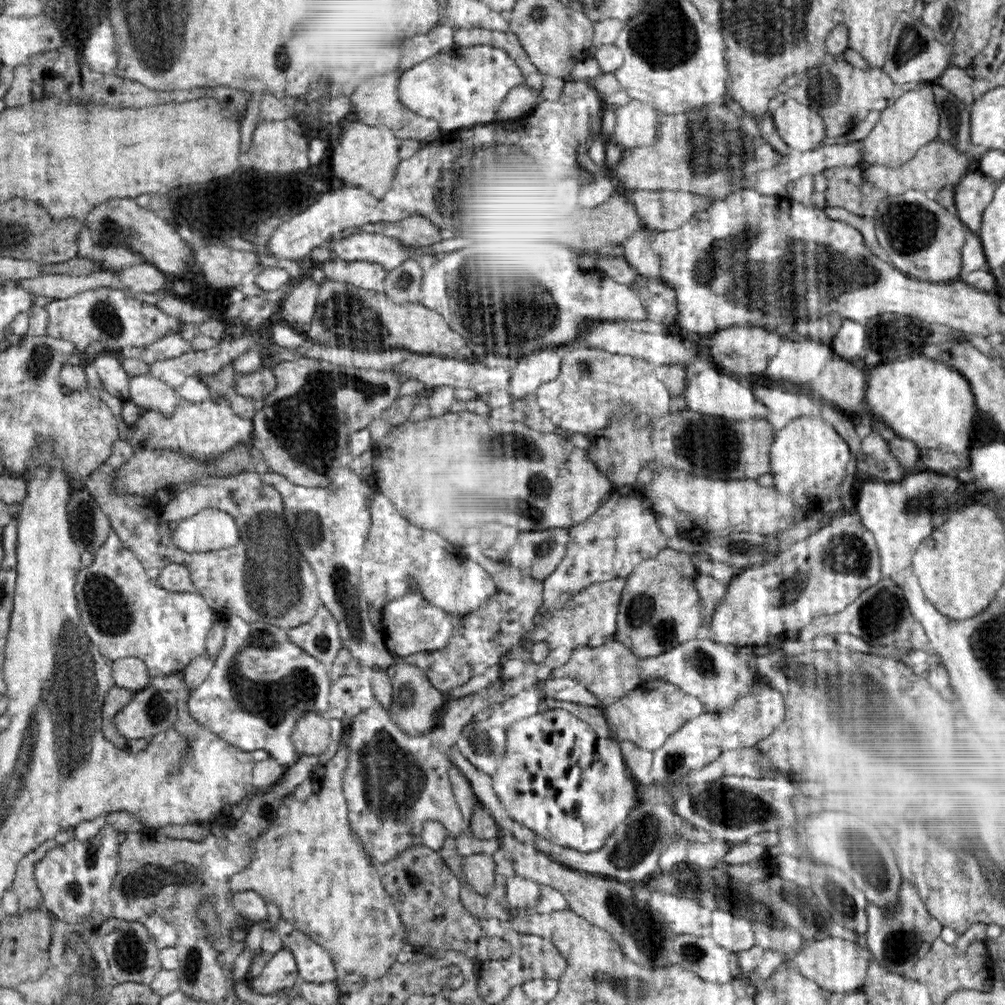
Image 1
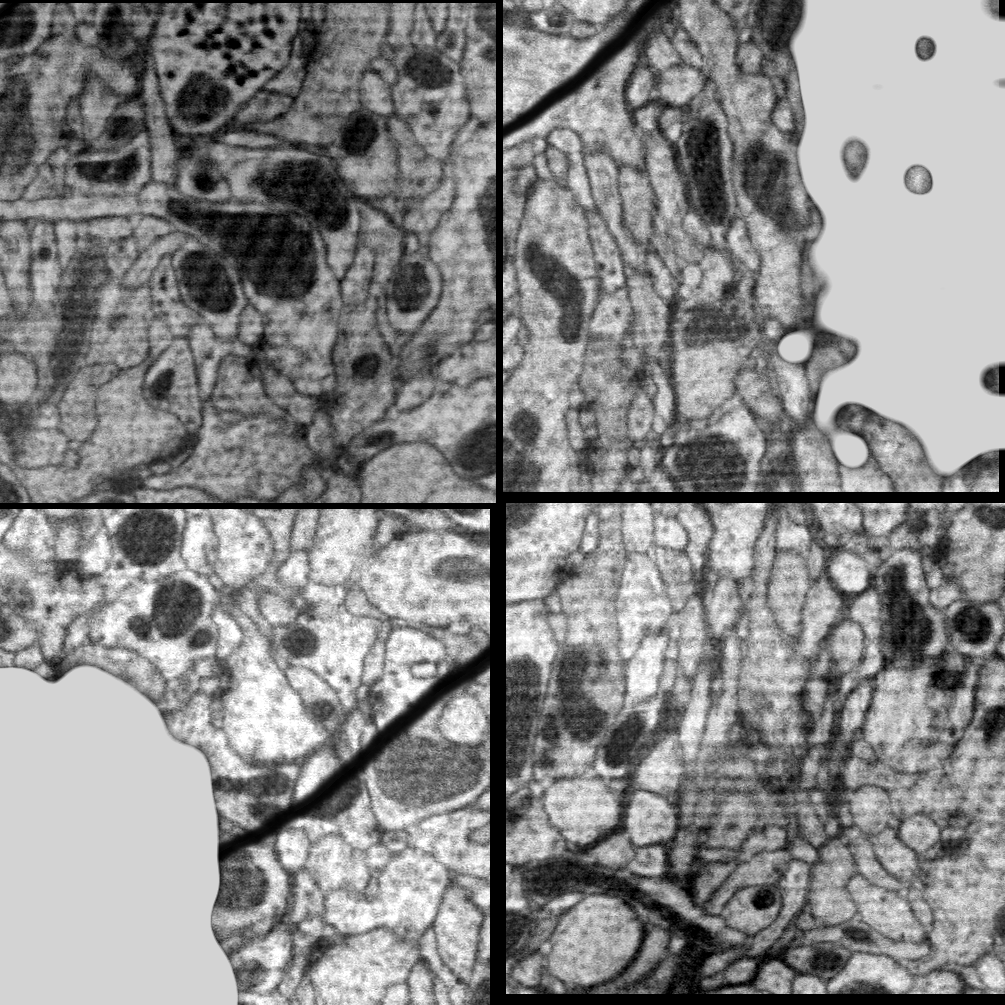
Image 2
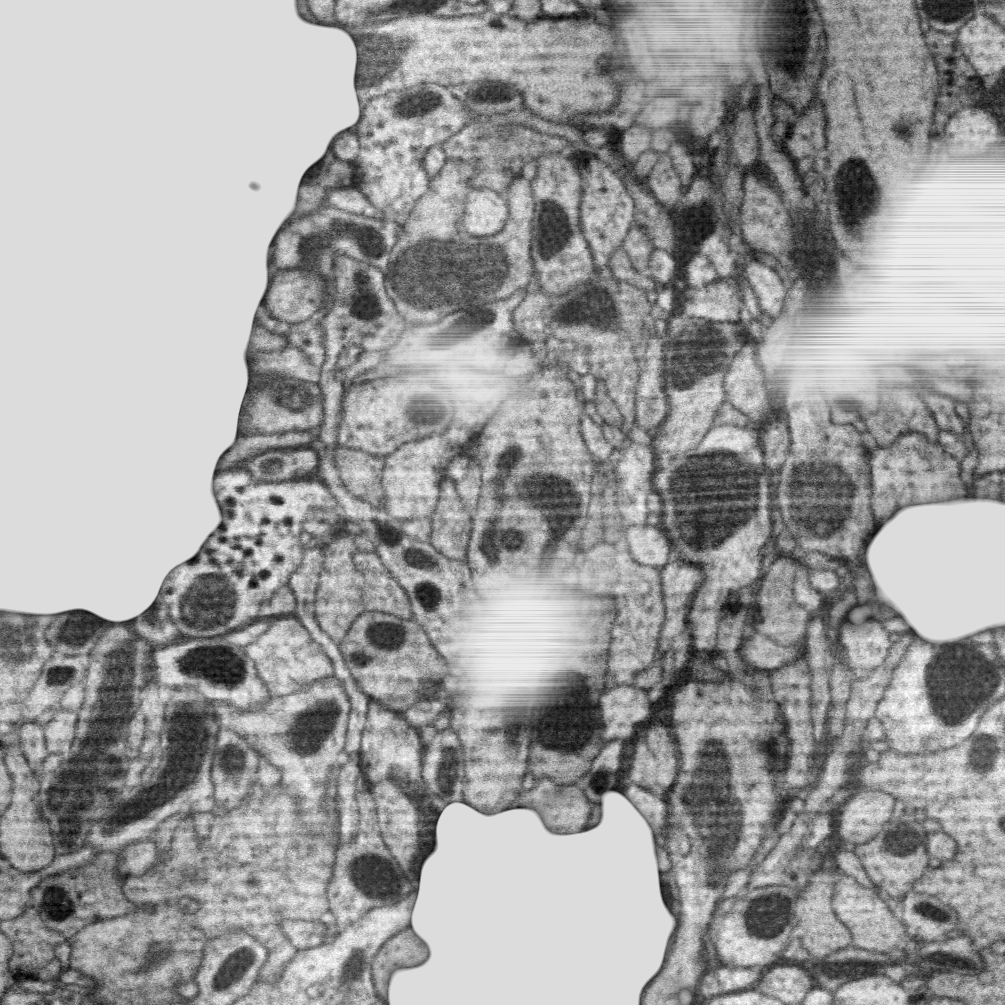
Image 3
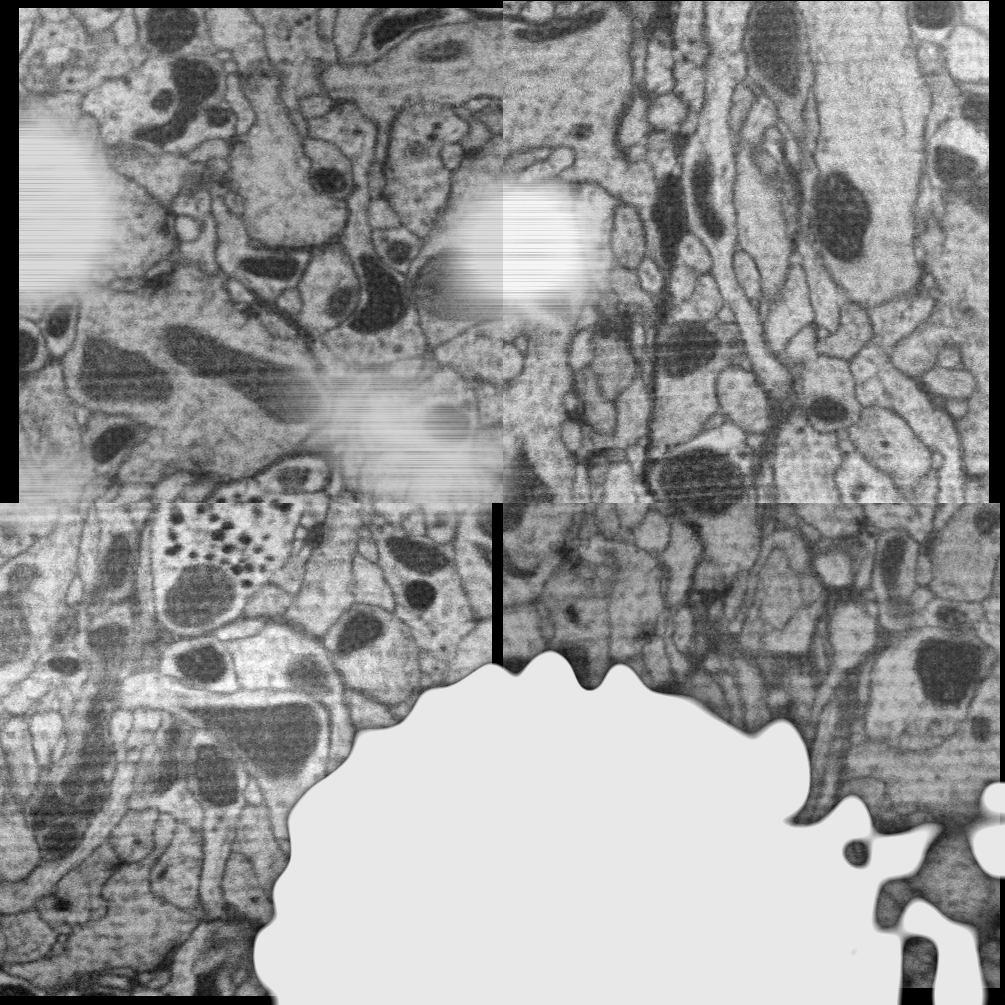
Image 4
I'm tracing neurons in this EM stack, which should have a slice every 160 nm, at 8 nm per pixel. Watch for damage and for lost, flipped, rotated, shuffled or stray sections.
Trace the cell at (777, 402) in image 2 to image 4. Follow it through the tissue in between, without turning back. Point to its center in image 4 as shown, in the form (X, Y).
(741, 396)

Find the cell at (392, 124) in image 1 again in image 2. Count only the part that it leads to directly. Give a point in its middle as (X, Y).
(918, 470)

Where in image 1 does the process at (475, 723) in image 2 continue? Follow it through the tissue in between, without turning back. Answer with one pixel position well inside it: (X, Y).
(211, 529)

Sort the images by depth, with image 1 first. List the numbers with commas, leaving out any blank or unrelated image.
1, 3, 4, 2

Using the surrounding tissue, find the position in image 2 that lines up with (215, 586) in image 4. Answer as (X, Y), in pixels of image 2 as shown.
(216, 90)

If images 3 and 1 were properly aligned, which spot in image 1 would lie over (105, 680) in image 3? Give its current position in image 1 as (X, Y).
(692, 895)

